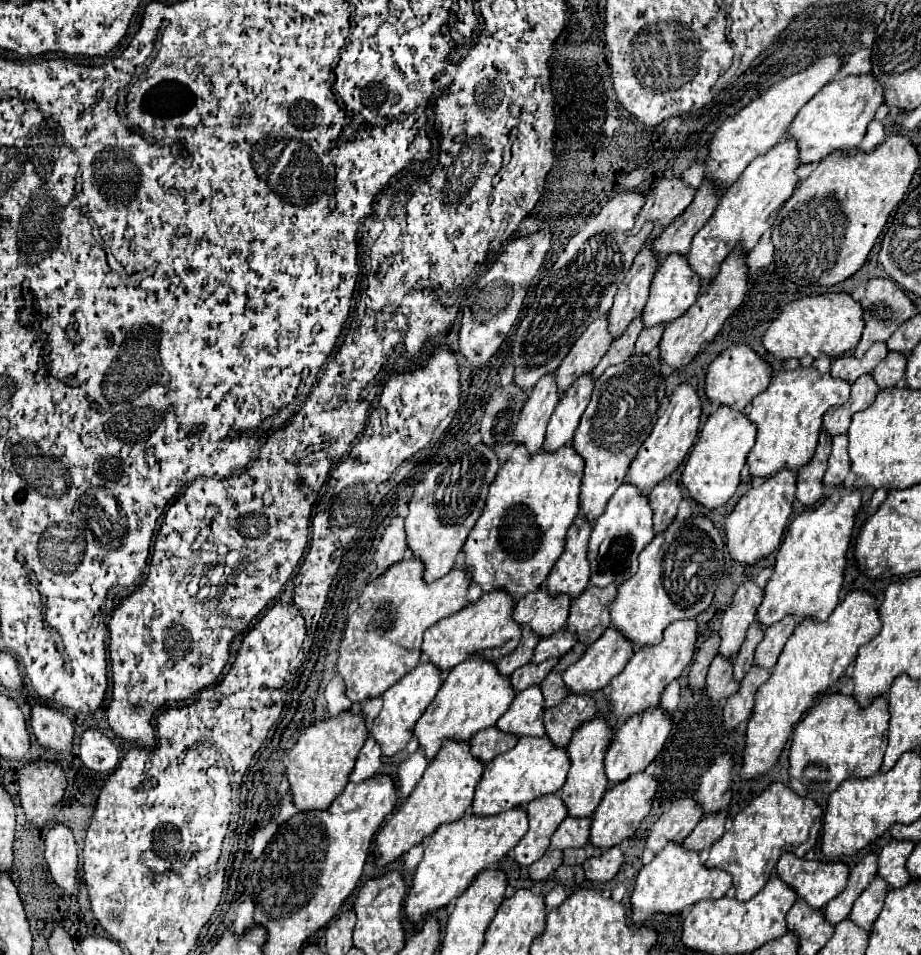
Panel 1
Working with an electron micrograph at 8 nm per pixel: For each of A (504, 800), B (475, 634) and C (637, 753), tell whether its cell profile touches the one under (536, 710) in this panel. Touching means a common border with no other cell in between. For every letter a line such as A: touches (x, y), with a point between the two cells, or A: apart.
A: touches (532, 735)
B: apart
C: apart

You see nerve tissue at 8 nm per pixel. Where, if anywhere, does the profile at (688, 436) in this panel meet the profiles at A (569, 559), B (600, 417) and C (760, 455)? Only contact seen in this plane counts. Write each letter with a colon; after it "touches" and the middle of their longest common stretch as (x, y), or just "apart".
A: apart
B: touches (646, 438)
C: apart

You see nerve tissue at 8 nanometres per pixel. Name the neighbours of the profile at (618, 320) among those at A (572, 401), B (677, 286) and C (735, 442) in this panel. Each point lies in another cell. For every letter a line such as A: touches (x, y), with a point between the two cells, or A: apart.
A: apart
B: touches (649, 288)
C: apart

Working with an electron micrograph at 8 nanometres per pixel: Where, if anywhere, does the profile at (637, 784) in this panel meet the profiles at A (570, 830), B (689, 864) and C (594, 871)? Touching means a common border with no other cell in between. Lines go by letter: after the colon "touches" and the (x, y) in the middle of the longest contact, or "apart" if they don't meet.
A: touches (590, 828)
B: apart
C: touches (612, 846)

